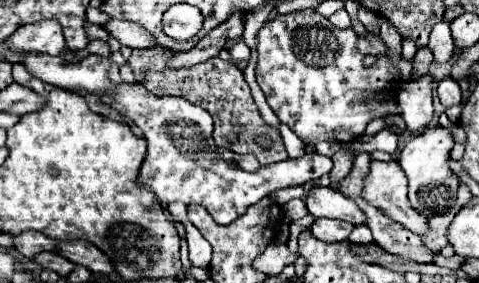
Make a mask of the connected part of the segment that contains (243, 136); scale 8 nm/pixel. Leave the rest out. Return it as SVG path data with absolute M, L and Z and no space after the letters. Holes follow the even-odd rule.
M153 45L149 49L133 49L133 53L129 57L129 65L135 73L135 81L143 83L157 97L179 95L179 97L185 97L189 103L203 107L213 117L213 123L215 123L213 139L217 141L219 147L231 149L235 153L253 153L261 165L269 165L269 163L287 159L287 151L285 151L279 131L271 129L261 119L257 105L251 97L249 85L243 79L243 71L235 63L223 61L221 57L211 57L193 67L171 69L167 65L167 61L173 55L177 55L177 53L167 47L161 47L161 45ZM259 135L271 139L271 149L263 149L261 145L257 145L255 139Z

